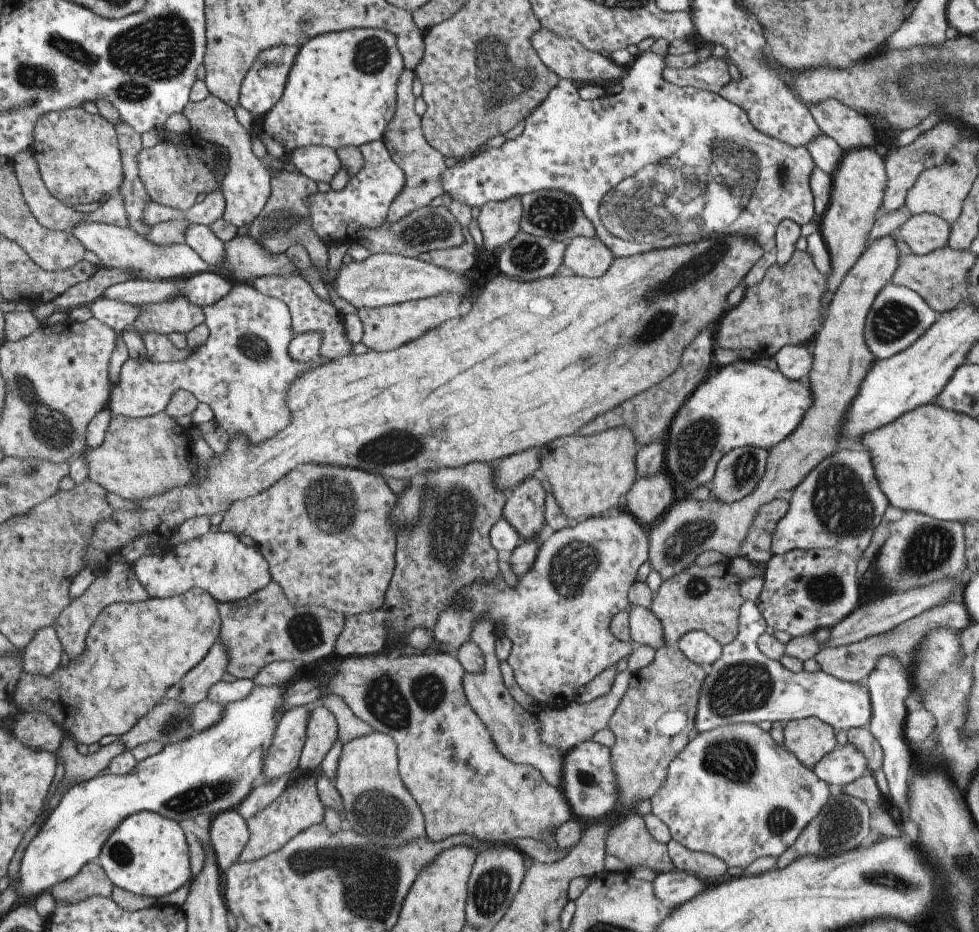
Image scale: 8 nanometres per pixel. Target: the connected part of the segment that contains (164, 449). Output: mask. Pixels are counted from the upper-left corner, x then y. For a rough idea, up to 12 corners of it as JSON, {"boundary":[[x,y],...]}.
{"boundary":[[163,411],[112,415],[83,452],[89,481],[129,501],[189,484],[189,434]]}

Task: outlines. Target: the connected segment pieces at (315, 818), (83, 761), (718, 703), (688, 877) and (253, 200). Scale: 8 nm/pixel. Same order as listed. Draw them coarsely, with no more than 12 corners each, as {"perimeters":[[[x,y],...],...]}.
{"perimeters":[[[315,773],[247,819],[237,862],[282,848],[297,832],[322,824]],[[117,737],[97,752],[82,756],[69,740],[59,746],[68,790],[98,776],[113,756],[127,748]],[[757,602],[708,668],[692,735],[817,718],[868,723],[861,684],[786,670],[757,649]],[[674,869],[657,873],[655,898],[681,906],[707,888],[701,878]],[[208,95],[182,111],[191,137],[225,146],[221,218],[251,223],[270,196],[267,165],[234,110]]]}

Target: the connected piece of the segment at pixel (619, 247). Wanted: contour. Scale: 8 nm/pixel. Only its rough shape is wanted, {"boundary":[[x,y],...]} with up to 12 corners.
{"boundary":[[634,57],[458,159],[467,208],[573,196],[614,258],[810,228],[813,160]]}

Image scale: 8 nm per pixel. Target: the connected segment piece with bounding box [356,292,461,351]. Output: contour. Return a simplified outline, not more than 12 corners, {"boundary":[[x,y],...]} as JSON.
{"boundary":[[439,294],[361,308],[360,342],[389,351],[459,318],[461,299]]}

